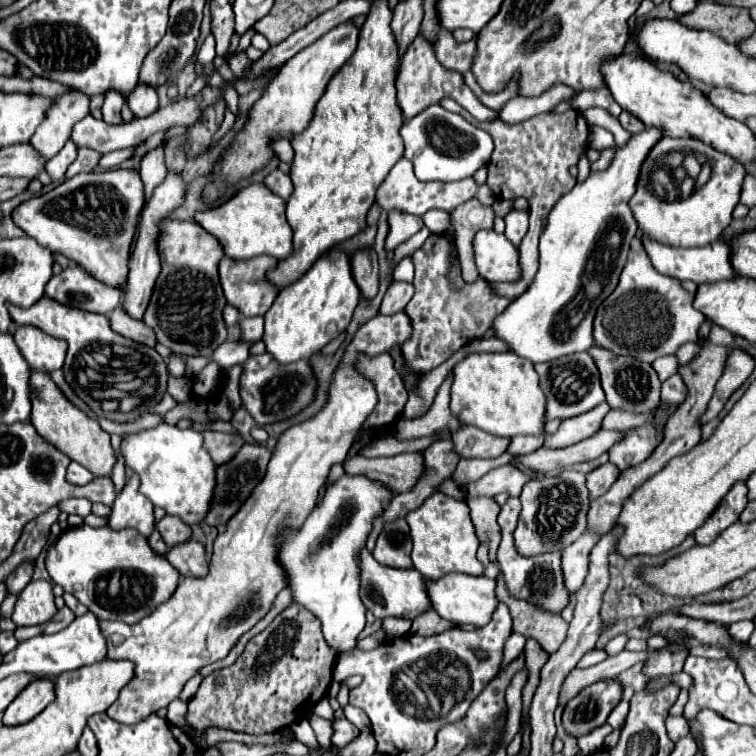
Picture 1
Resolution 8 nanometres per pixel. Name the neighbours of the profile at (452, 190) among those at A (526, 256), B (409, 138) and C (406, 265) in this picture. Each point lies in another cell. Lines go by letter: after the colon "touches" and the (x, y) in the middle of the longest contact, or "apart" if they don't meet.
A: touches (490, 191)
B: touches (414, 172)
C: apart

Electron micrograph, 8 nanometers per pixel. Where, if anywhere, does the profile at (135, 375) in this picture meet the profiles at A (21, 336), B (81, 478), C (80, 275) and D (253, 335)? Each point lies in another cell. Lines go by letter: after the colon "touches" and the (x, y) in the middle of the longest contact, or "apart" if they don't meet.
A: touches (49, 335)
B: apart
C: touches (74, 307)
D: apart

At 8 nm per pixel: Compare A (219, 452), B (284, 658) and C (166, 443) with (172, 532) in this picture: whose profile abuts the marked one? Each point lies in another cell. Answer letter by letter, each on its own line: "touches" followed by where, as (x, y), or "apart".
A: apart
B: apart
C: touches (179, 517)

